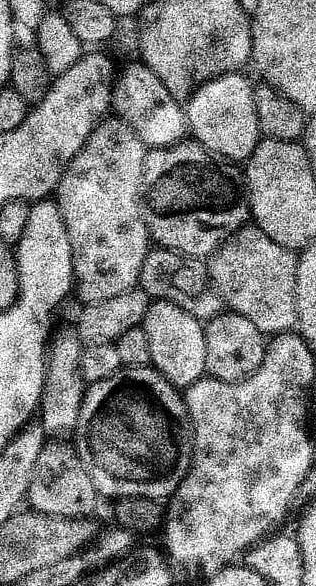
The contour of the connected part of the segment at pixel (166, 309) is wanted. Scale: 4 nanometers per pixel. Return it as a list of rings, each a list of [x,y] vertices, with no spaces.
[[[164,300],[152,303],[144,324],[147,340],[151,340],[152,369],[158,370],[173,386],[188,388],[207,374],[205,326],[183,308]]]

